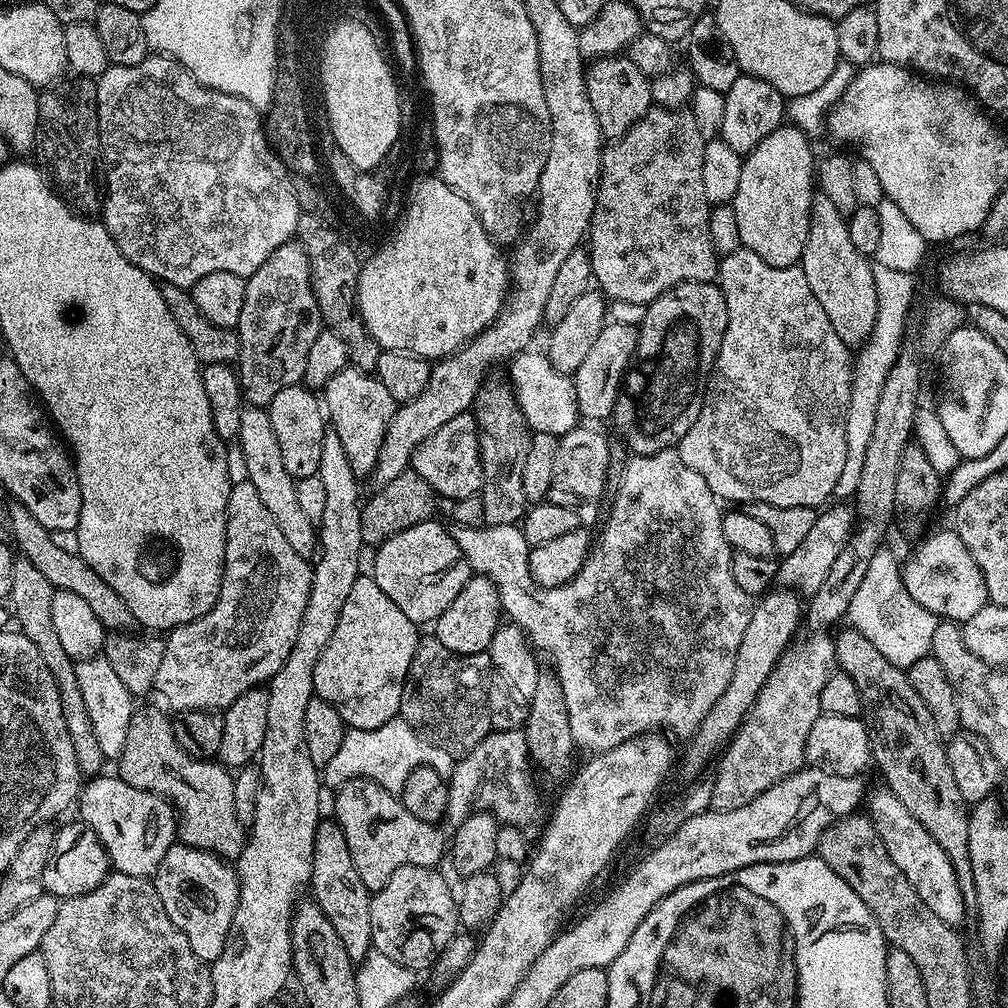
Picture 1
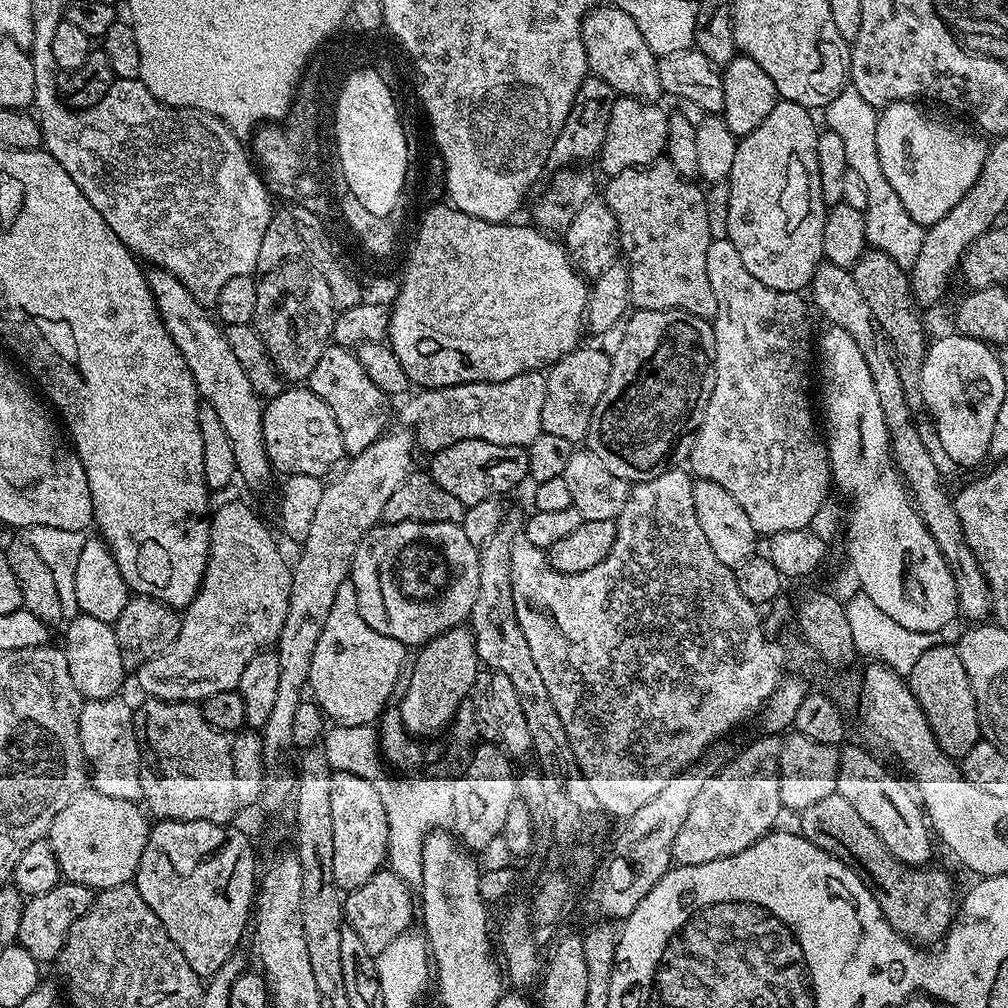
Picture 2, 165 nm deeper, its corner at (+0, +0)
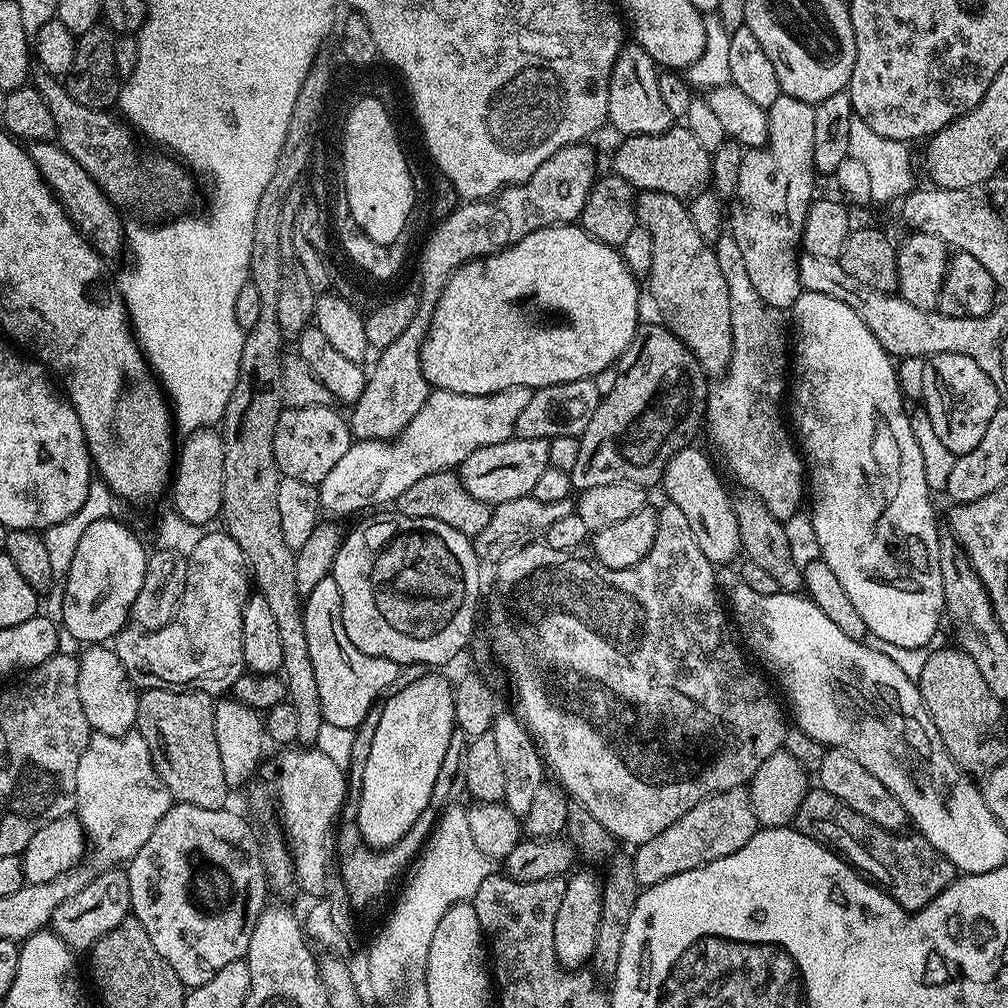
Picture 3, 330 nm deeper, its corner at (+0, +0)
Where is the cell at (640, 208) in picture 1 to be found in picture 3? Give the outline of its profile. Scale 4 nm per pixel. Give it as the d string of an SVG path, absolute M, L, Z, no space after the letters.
M640 192L636 197L636 218L639 227L650 230L654 241L654 262L646 277L647 295L652 295L667 327L692 349L702 370L712 378L723 376L730 366L734 334L730 326L730 290L726 290L726 278L718 270L715 247L698 234L698 226L694 226L681 197Z

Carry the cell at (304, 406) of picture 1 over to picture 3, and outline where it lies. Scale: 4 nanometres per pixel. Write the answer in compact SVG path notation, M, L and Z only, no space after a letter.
M306 406L305 408L285 407L278 418L278 430L274 430L274 458L281 477L298 478L298 482L320 485L326 474L337 465L342 454L349 450L354 441L349 421L335 412L335 407Z

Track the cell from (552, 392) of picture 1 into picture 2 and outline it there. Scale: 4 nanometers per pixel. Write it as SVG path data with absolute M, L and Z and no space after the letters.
M543 371L523 372L502 382L474 382L449 388L420 390L400 412L401 425L414 427L414 436L428 454L463 440L494 442L502 446L527 448L542 430L542 402L546 402L546 376Z

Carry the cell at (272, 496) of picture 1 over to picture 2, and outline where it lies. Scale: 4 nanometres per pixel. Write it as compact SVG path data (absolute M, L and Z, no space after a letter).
M152 266L147 269L146 275L148 288L154 294L162 322L170 338L174 338L174 346L178 346L182 358L186 358L186 366L190 366L197 392L203 403L218 410L218 419L230 437L230 447L234 449L237 477L241 481L244 479L252 488L266 483L274 476L274 469L266 454L266 442L262 438L264 404L261 397L257 396L250 378L246 378L246 370L238 366L238 358L234 358L234 350L230 350L224 328L213 319L209 309L200 304L198 298L194 298L194 294L190 294L190 290L178 282L178 278L174 278L174 274L165 268Z

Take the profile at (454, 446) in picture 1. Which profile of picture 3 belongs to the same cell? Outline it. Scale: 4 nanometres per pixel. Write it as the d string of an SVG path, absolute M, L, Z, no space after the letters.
M513 438L474 450L460 463L458 475L462 486L474 498L490 505L510 502L514 498L532 495L542 470L549 468L548 441L538 438Z

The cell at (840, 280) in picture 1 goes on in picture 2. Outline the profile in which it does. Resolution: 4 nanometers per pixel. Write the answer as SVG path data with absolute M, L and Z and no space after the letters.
M824 262L821 263L820 269L814 274L810 285L811 292L810 300L814 305L815 311L817 308L828 319L827 323L831 327L846 330L846 334L850 334L850 338L854 338L858 350L862 350L862 358L866 358L866 370L870 370L870 379L874 382L874 390L878 393L878 402L882 406L882 418L886 418L888 445L892 447L892 463L895 464L896 471L900 473L907 491L914 501L914 507L920 514L921 522L926 526L926 530L930 530L934 542L944 556L944 561L948 563L948 569L952 571L954 586L958 590L959 615L961 617L965 616L968 622L983 621L987 617L984 615L989 615L992 606L992 594L988 591L988 579L982 574L982 570L978 566L978 560L974 558L974 554L966 542L966 534L962 534L962 522L958 522L958 514L956 513L953 497L950 495L950 492L948 496L943 482L940 481L943 480L942 473L938 470L934 458L930 458L930 453L926 451L926 446L922 442L922 434L918 434L918 423L914 419L910 407L906 406L905 392L902 391L902 381L898 378L896 358L892 355L891 347L884 333L881 332L878 322L872 316L872 311L866 302L866 298L862 298L862 290L858 290L858 286L854 282L849 269L837 264Z

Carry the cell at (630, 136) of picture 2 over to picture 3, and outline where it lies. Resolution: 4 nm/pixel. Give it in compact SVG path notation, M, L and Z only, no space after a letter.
M673 126L662 134L624 136L621 141L612 156L611 171L626 178L633 190L691 198L709 187L712 179L711 155L686 126Z

